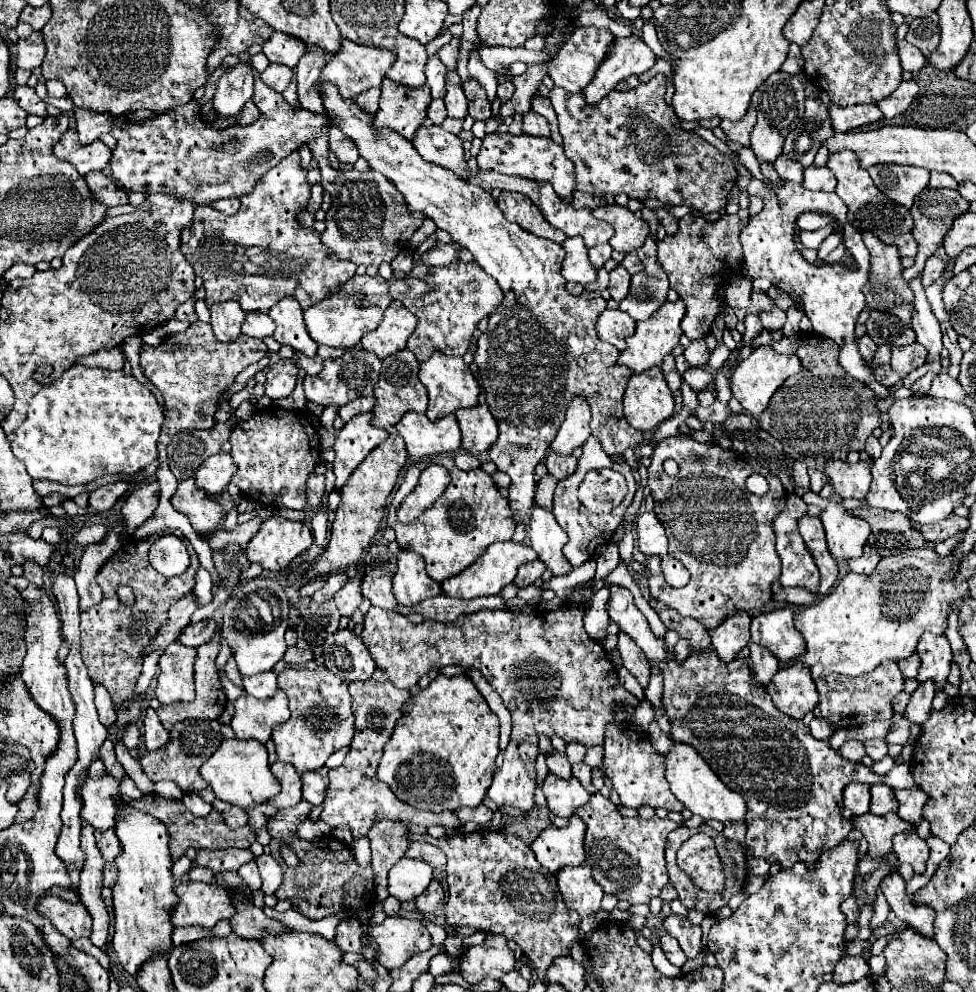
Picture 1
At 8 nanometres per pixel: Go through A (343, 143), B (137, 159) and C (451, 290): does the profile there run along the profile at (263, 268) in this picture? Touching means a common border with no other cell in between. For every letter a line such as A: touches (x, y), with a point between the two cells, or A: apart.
A: apart
B: touches (267, 172)
C: touches (329, 296)

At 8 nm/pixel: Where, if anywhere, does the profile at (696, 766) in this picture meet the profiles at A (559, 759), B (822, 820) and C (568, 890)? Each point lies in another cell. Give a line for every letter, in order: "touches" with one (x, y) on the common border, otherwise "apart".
A: apart
B: touches (716, 775)
C: apart

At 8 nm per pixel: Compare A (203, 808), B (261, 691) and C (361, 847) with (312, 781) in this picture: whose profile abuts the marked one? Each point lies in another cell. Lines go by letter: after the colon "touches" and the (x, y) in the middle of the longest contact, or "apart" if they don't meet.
A: apart
B: apart
C: apart

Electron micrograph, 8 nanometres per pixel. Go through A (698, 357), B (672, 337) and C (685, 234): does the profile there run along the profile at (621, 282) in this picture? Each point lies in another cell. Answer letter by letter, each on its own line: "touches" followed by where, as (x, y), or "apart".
A: apart
B: apart
C: apart

